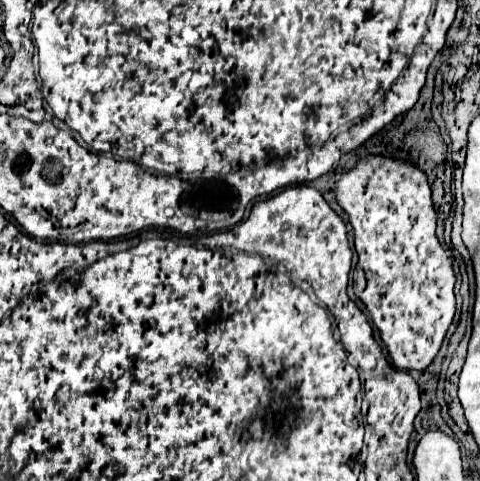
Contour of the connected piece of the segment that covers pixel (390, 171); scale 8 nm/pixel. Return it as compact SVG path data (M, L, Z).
M367 154L343 172L335 188L335 198L349 216L355 234L355 250L359 254L353 278L355 296L369 310L371 322L379 328L393 364L403 370L425 370L435 360L455 314L455 270L451 256L435 235L437 213L433 210L427 174L391 156Z

